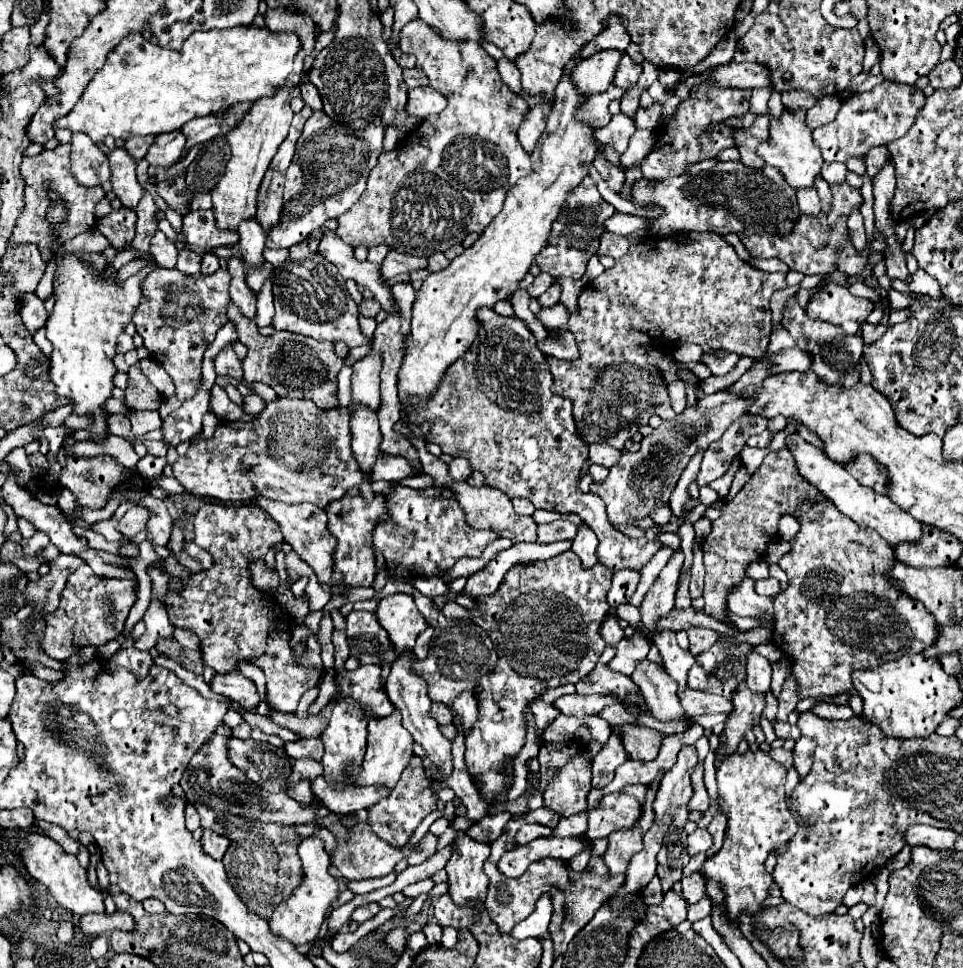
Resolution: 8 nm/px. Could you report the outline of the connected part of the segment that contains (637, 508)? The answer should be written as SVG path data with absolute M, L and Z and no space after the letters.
M755 363L729 391L719 391L715 395L707 395L697 399L697 405L687 407L683 413L679 413L675 419L671 421L663 421L663 425L659 425L657 429L653 429L651 435L647 435L647 447L641 447L637 453L625 453L611 469L605 481L601 483L591 483L591 493L599 495L605 505L607 505L607 517L611 525L627 525L627 519L643 519L649 515L649 511L657 505L657 503L667 503L683 469L687 467L689 459L701 451L707 449L709 443L721 439L721 435L727 431L727 427L739 419L745 413L745 403L741 403L741 399L737 399L737 391L743 391L749 383L761 383L761 379L765 379L765 375L769 375L769 371L765 369L765 363Z

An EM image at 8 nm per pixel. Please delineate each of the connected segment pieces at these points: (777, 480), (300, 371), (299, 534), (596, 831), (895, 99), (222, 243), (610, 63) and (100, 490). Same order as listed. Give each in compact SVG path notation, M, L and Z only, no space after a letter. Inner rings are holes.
M771 451L761 467L753 473L747 485L721 507L721 517L711 523L711 535L703 541L703 557L705 557L705 613L717 615L723 619L727 613L725 595L733 583L739 583L745 577L745 567L751 561L757 561L765 555L767 545L777 537L777 521L781 515L795 511L805 499L819 501L823 495L809 487L805 479L793 471L793 459L789 459L789 451Z
M235 303L227 307L227 319L235 325L239 341L247 345L249 353L243 361L243 379L245 381L261 381L267 383L279 397L297 397L311 399L319 409L335 409L339 407L337 399L337 373L345 365L341 357L337 357L333 343L315 341L297 333L277 331L271 337L263 337L257 333L253 321L249 321Z
M257 497L255 503L265 509L281 527L281 533L285 537L285 541L293 547L293 551L315 571L319 585L331 593L331 595L347 595L349 587L339 587L339 585L329 585L331 573L333 573L333 553L337 547L337 539L329 533L327 529L327 515L323 509L319 509L317 505L311 503L299 503L299 505L285 505L281 501L271 501L271 499L261 499Z
M609 793L587 811L587 831L585 837L595 841L597 837L607 837L621 827L633 827L641 815L641 803L625 793Z
M885 79L875 89L867 93L855 93L847 101L843 101L837 119L815 129L815 145L821 149L823 159L829 163L845 163L851 155L865 157L865 151L869 151L869 147L887 145L893 139L905 135L909 123L913 123L913 115L917 115L917 111L921 109L921 103L925 103L925 95L917 87L905 87L901 83Z
M211 209L207 211L191 211L183 217L183 233L189 245L201 247L199 251L209 251L215 247L231 247L239 241L237 229L221 231L215 225L215 215Z
M601 51L597 55L591 55L589 59L583 59L583 63L579 61L571 69L575 89L587 97L603 93L613 81L619 57L619 51Z
M67 455L65 467L61 469L61 485L67 487L77 501L81 501L83 507L89 509L101 509L107 501L107 493L119 485L123 473L123 465L114 457L109 455L97 455L97 457L77 457L77 455Z

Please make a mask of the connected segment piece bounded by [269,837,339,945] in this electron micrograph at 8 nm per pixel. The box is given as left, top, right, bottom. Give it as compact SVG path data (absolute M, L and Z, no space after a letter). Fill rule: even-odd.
M321 837L303 839L299 843L299 857L301 857L301 867L303 867L303 879L301 879L299 887L291 893L291 897L277 905L277 909L273 911L273 915L269 919L271 931L275 935L289 939L293 945L303 945L317 937L329 905L339 897L339 885L327 873L331 861L329 861L329 855L325 853L325 845L323 845Z

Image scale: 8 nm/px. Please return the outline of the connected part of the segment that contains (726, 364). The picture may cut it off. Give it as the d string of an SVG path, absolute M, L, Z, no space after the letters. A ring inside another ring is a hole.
M713 351L713 353L703 353L701 361L711 369L713 375L725 375L731 371L731 367L735 367L735 363L739 361L737 355L729 355L729 351Z

